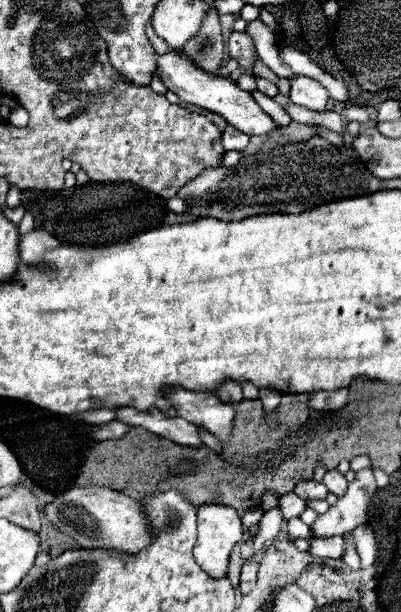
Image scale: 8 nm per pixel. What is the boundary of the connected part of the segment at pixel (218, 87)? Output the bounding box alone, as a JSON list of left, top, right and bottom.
[157,50,275,136]

